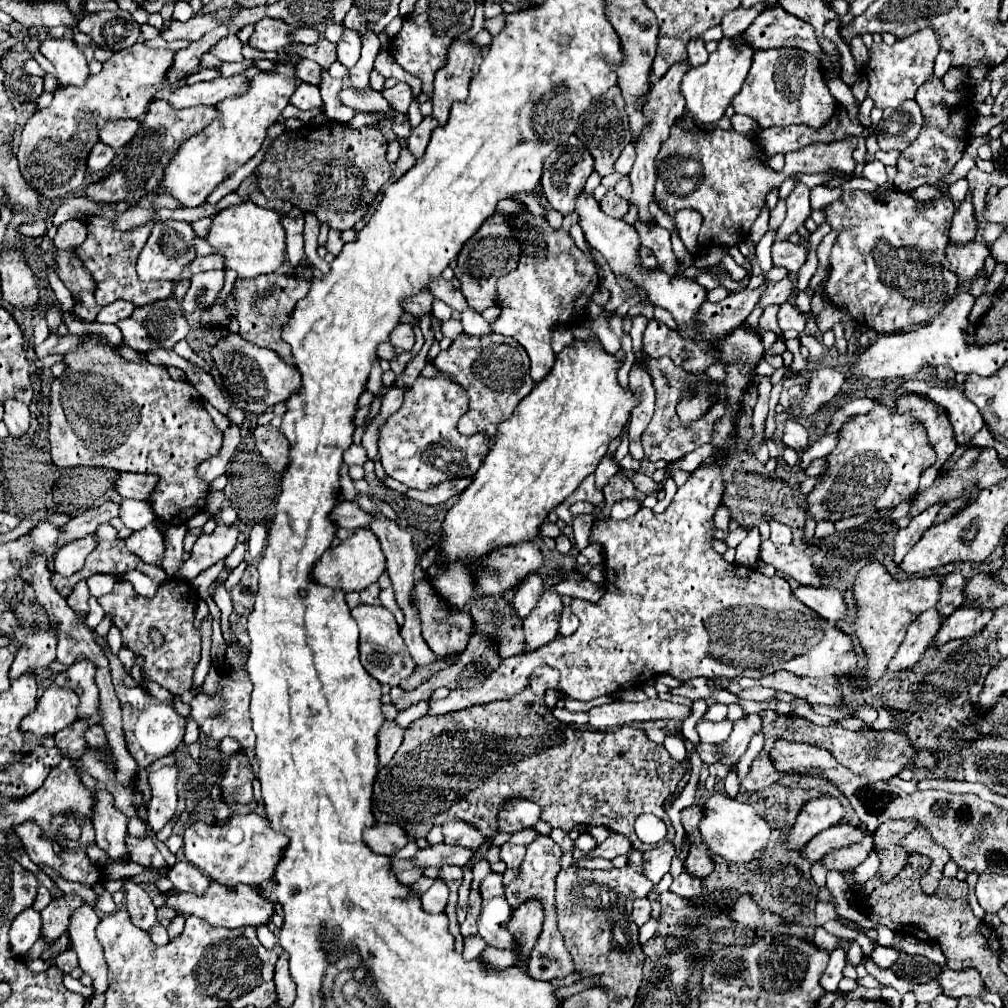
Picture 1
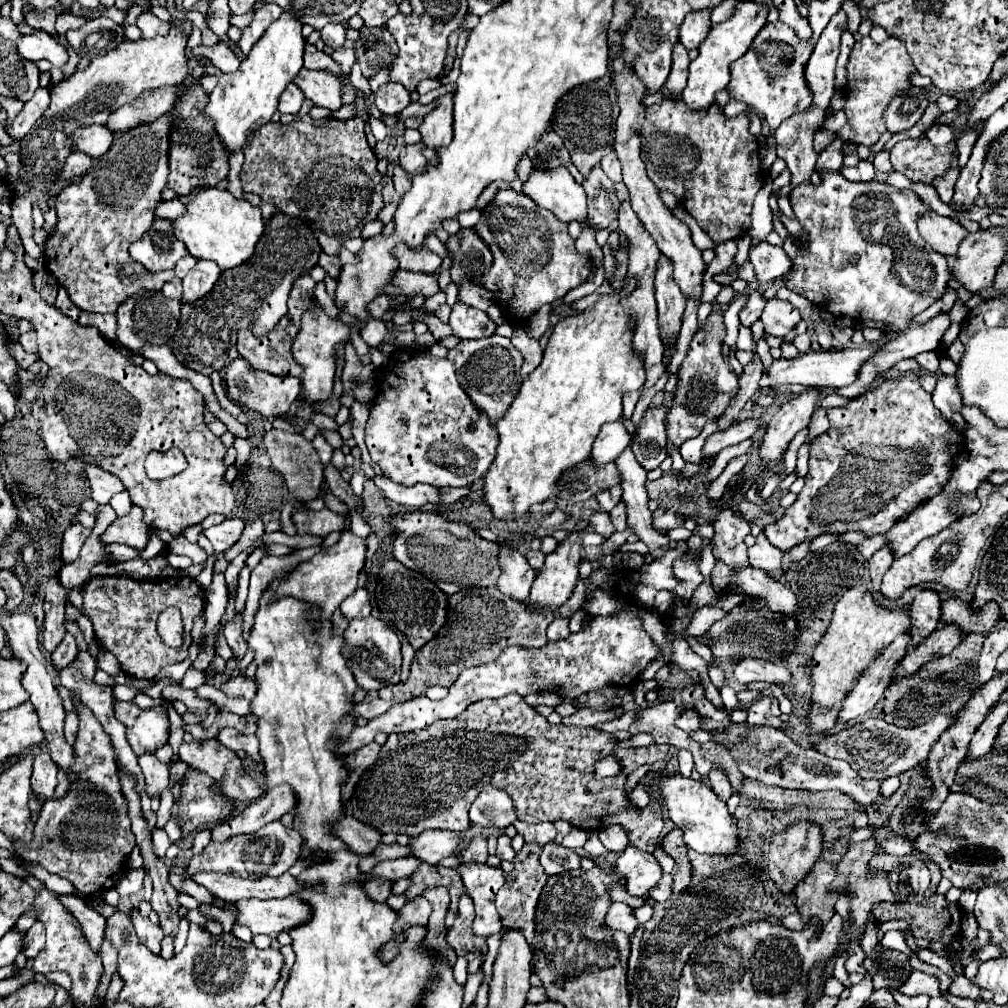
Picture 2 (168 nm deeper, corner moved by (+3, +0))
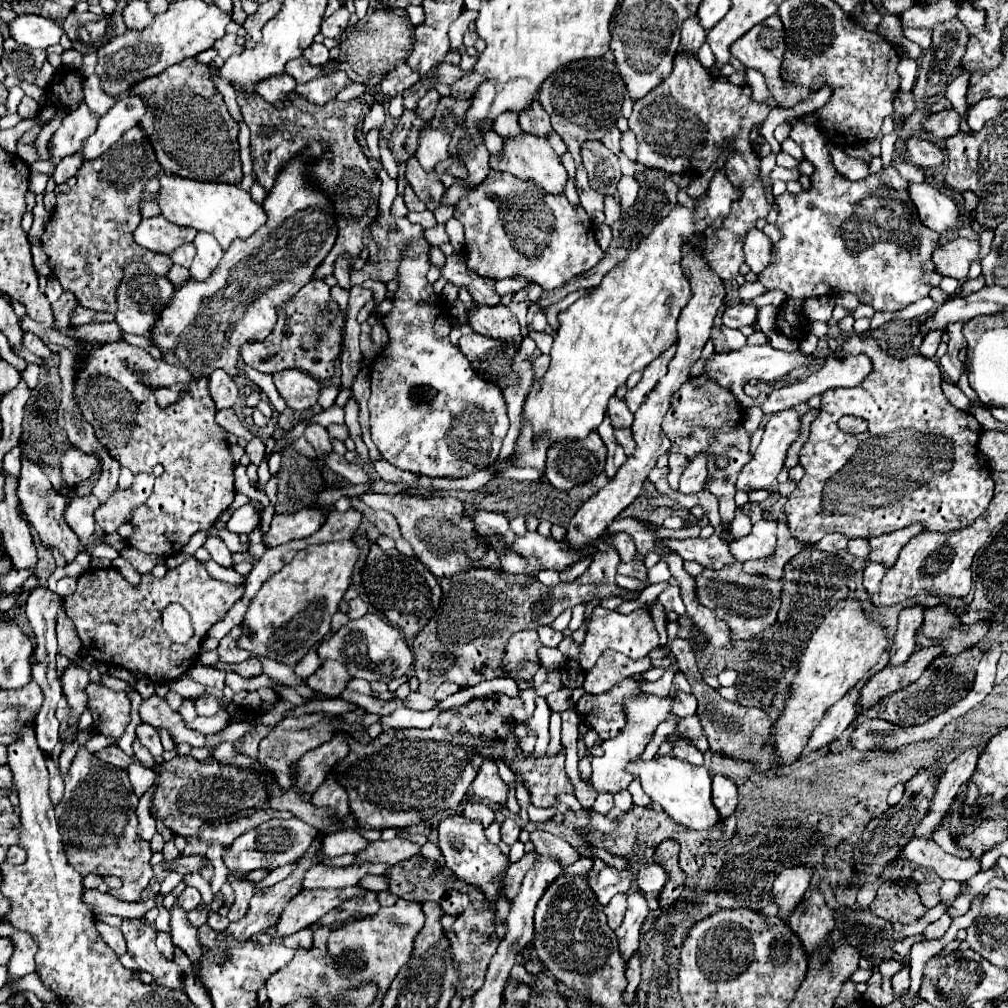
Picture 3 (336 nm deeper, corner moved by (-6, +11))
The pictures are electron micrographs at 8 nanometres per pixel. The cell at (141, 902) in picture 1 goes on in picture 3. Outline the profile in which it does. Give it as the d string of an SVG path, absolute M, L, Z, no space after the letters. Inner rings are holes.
M157 931L157 949L167 957L173 959L173 943L171 943L171 935Z

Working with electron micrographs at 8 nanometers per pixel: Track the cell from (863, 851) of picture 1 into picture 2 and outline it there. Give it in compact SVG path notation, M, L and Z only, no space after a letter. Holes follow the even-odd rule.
M818 860L812 872L808 874L808 880L796 886L794 902L804 922L816 916L818 918L816 924L822 926L834 916L834 904L838 900L838 892L828 890L834 878L836 878L836 870L828 862Z

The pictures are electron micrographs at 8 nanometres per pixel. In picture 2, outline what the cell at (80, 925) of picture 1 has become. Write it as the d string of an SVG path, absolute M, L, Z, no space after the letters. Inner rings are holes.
M33 909L30 911L27 916L26 913L23 914L17 921L17 923L14 925L13 929L17 931L26 932L30 929L30 927L34 924L36 921L36 916L38 914L38 911Z

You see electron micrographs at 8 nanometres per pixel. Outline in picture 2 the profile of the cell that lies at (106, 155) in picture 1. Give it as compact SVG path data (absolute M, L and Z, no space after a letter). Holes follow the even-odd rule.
M72 152L66 158L66 162L64 162L64 166L62 166L60 174L58 174L58 180L74 180L74 176L76 178L82 176L84 172L88 172L88 168L92 166L92 162L94 160L90 156L84 156L82 152Z

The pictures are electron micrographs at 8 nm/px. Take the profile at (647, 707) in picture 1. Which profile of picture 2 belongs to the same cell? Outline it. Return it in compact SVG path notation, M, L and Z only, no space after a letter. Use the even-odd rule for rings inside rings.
M582 708L572 716L564 716L562 724L564 726L596 726L600 722L614 720L614 718L620 718L620 716L622 716L622 708L614 708L614 710L606 710L606 712L596 712L596 710L590 710L590 708Z

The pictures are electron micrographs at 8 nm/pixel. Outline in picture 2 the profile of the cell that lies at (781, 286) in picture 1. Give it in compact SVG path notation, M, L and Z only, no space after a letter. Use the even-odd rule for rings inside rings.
M752 292L752 294L748 296L748 302L744 304L744 308L742 308L740 314L738 314L740 324L750 328L750 326L760 318L760 314L762 314L762 310L764 310L764 304L766 304L766 300L762 298L762 294L760 294L760 292Z

